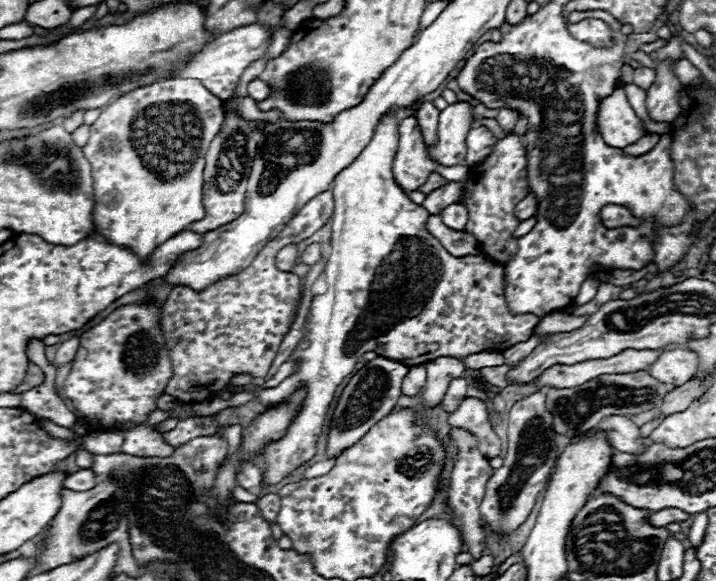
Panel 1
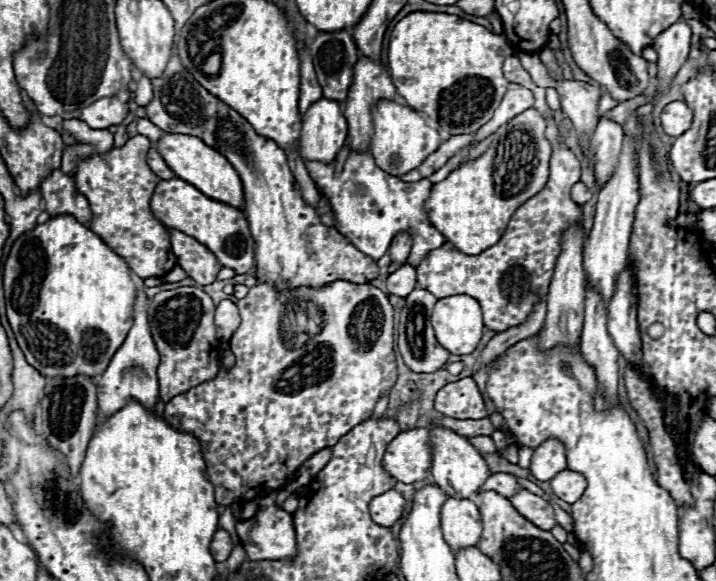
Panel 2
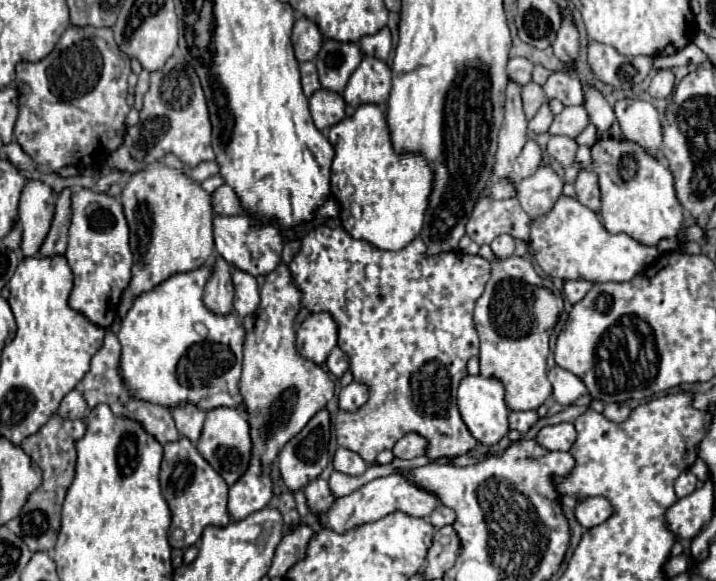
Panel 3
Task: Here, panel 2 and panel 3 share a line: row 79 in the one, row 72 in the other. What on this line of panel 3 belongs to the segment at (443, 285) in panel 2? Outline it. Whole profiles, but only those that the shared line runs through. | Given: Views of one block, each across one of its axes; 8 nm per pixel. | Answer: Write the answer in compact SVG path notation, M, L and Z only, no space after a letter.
M510 58L508 64L506 64L506 72L508 72L508 78L518 84L518 86L524 86L530 82L530 74L532 74L532 62L526 60L526 58Z

